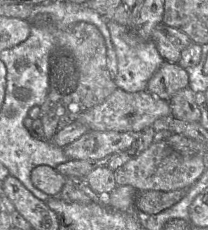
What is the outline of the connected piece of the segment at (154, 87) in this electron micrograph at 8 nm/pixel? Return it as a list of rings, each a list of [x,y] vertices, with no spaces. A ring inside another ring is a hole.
[[[163,62],[147,84],[147,91],[168,101],[177,91],[189,87],[186,69],[178,63]]]

